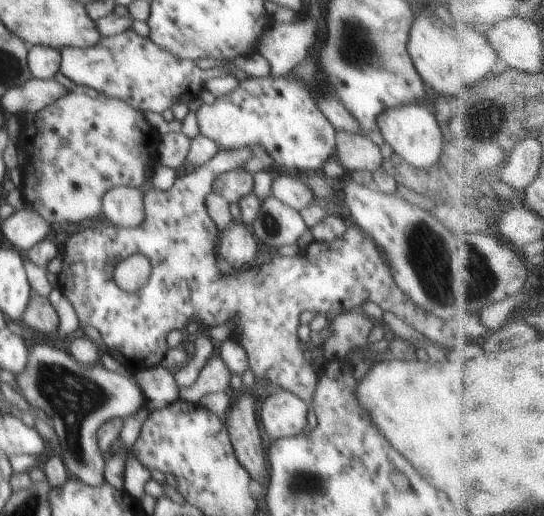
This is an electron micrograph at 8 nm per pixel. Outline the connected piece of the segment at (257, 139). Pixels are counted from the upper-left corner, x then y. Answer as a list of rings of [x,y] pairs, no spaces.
[[[251,76],[245,81],[238,81],[236,89],[218,97],[213,105],[204,104],[196,111],[197,123],[201,135],[216,143],[222,149],[237,149],[237,147],[263,147],[269,157],[285,169],[298,169],[301,172],[320,173],[324,163],[335,156],[336,129],[329,123],[327,117],[316,104],[316,98],[299,83],[299,78],[256,77]]]

